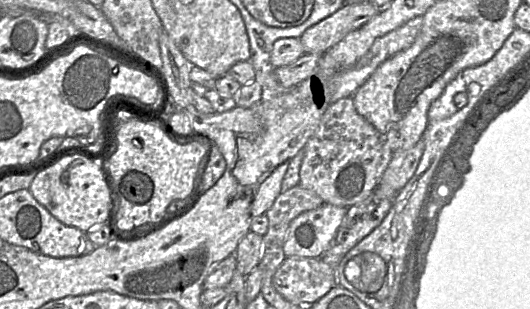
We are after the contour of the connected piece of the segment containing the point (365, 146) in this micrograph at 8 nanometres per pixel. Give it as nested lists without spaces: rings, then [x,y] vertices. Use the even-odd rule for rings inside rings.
[[[344,97],[328,105],[317,131],[306,143],[299,172],[299,185],[320,196],[324,203],[348,208],[366,199],[373,192],[392,155],[393,151],[376,128],[357,112],[353,98]]]

